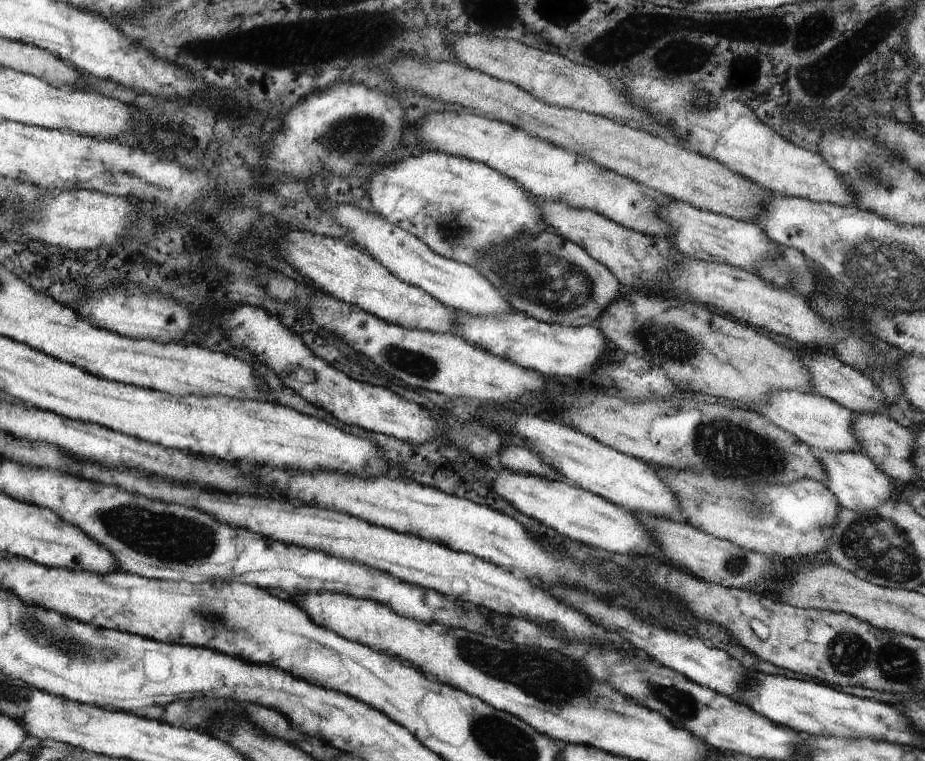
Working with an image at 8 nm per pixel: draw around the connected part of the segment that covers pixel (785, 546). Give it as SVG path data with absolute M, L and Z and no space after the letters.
M650 465L660 474L660 478L669 486L670 491L678 496L681 512L684 513L685 522L694 528L702 529L712 536L732 541L743 549L764 553L771 557L778 554L782 560L804 558L810 554L818 554L828 548L833 533L833 526L840 508L838 499L828 490L828 487L814 478L798 479L790 484L772 484L766 480L756 478L722 478L712 470L696 472L690 467L682 470L674 467L658 467Z

